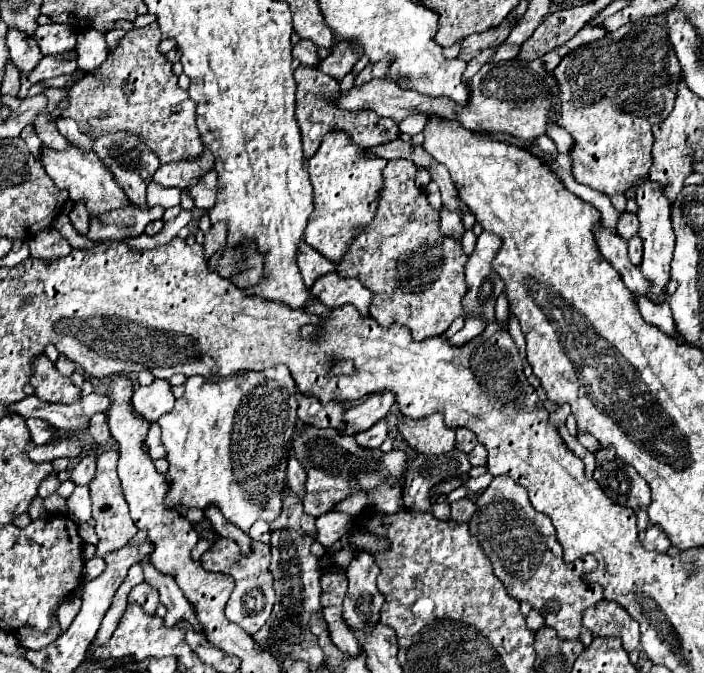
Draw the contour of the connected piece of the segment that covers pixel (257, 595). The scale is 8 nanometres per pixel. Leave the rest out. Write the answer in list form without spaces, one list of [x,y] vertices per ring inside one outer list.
[[[217,539],[211,549],[207,549],[201,555],[201,565],[209,571],[223,571],[227,575],[233,575],[235,579],[235,591],[231,593],[227,607],[225,607],[225,615],[229,621],[237,623],[245,633],[255,635],[265,621],[271,615],[273,603],[275,603],[275,591],[273,591],[273,575],[269,571],[269,563],[271,563],[271,551],[269,545],[263,543],[255,543],[253,541],[253,555],[245,557],[239,553],[239,547],[233,539]]]

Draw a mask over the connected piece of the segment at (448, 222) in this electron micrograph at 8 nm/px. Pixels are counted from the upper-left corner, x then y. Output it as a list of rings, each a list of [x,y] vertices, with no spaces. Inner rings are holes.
[[[441,211],[441,223],[439,223],[439,231],[443,237],[451,237],[455,241],[461,241],[465,229],[461,225],[461,215],[457,211]]]

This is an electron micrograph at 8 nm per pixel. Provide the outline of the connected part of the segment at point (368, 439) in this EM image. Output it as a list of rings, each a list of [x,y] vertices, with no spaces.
[[[381,419],[377,421],[373,427],[369,427],[367,431],[361,431],[355,435],[355,441],[361,445],[361,447],[381,447],[381,443],[385,441],[387,437],[387,419]]]

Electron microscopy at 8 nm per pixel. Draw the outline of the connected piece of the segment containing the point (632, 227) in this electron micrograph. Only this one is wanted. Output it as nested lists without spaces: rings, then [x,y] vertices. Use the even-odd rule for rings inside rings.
[[[623,211],[619,215],[619,221],[617,221],[617,233],[623,239],[631,239],[631,235],[637,235],[637,229],[639,229],[637,215],[635,213],[629,213],[629,211]]]

